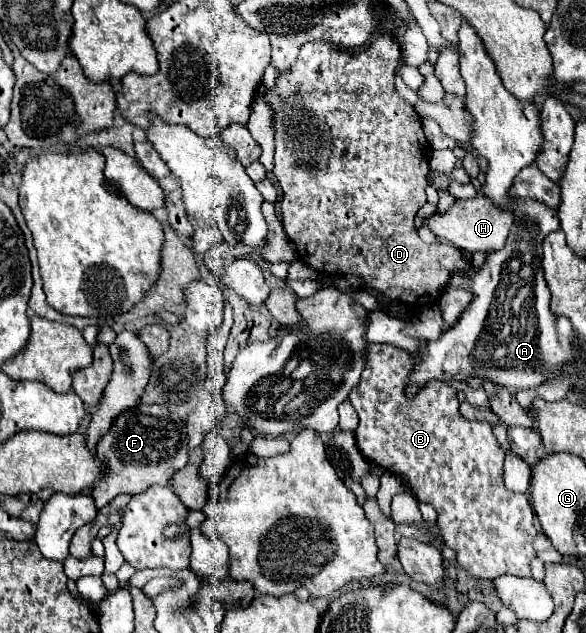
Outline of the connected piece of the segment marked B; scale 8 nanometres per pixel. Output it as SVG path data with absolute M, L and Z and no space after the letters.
M370 343L368 345L368 351L366 351L366 367L362 371L362 377L360 377L360 383L358 387L352 389L350 393L350 403L352 407L358 411L358 417L360 417L360 425L356 429L356 443L358 443L358 449L362 451L362 455L366 459L370 459L372 463L384 467L386 471L392 471L396 473L398 477L402 477L414 491L416 499L418 501L426 501L430 505L436 507L438 511L438 527L440 527L440 533L444 537L444 543L448 547L452 547L456 551L456 559L458 563L474 577L474 579L496 579L500 575L516 575L516 577L530 577L530 561L536 557L536 551L532 547L532 541L534 541L534 535L538 533L538 523L534 521L534 511L532 511L532 505L530 505L530 499L524 495L524 493L512 493L504 487L502 483L502 467L504 467L504 451L502 447L498 445L494 433L492 433L492 425L486 423L486 421L468 421L460 415L458 411L458 397L456 397L456 391L442 383L442 381L430 381L414 399L406 399L404 397L404 385L408 383L408 377L412 373L412 355L410 353L404 353L402 349L396 349L394 345L380 345L380 343Z

